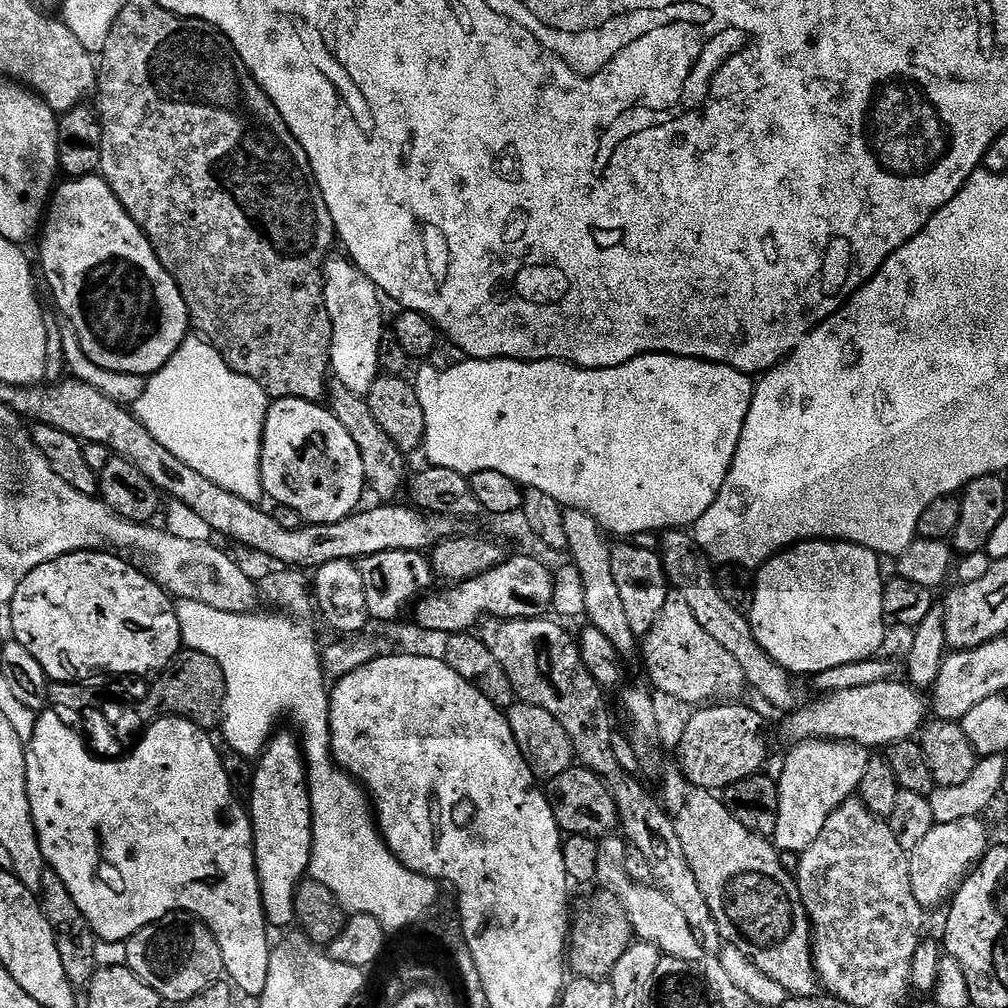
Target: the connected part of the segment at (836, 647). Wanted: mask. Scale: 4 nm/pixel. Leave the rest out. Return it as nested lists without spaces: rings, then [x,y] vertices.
[[[806,540],[785,548],[783,552],[777,552],[765,564],[761,564],[755,573],[756,593],[754,594],[754,606],[750,613],[754,638],[758,638],[758,646],[762,646],[762,650],[766,650],[766,654],[770,654],[770,658],[774,658],[778,666],[782,666],[797,677],[811,678],[822,670],[834,670],[834,666],[846,666],[846,662],[871,660],[884,644],[886,621],[882,610],[882,594],[886,583],[885,577],[880,577],[880,572],[876,568],[844,568],[844,548],[846,549],[846,544],[842,540]]]

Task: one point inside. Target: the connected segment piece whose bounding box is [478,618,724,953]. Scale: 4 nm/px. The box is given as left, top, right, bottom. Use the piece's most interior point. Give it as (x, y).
(543, 660)

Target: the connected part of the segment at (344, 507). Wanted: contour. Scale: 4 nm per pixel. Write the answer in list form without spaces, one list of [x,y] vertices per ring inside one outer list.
[[[302,398],[269,403],[260,477],[269,501],[296,510],[310,524],[336,524],[345,520],[361,507],[360,499],[366,493],[362,454],[358,454],[358,446],[354,446],[354,438],[350,438],[346,426],[338,422],[331,407]]]

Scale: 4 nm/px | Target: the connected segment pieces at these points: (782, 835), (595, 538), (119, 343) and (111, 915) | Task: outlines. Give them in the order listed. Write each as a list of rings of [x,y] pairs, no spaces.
[[[802,740],[784,760],[784,769],[778,775],[780,793],[778,794],[778,826],[774,843],[780,852],[804,852],[814,846],[814,838],[822,834],[826,818],[842,806],[842,802],[853,799],[859,793],[862,777],[866,775],[866,766],[870,759],[869,749],[850,740]]]
[[[564,508],[564,521],[568,543],[566,552],[567,555],[572,555],[569,556],[571,563],[575,564],[582,574],[586,588],[587,623],[593,628],[602,630],[602,634],[606,634],[606,638],[610,638],[610,642],[614,642],[614,646],[622,654],[628,654],[635,648],[637,651],[638,638],[634,630],[630,630],[630,621],[626,619],[626,606],[622,606],[622,594],[618,594],[618,582],[614,582],[613,545],[608,544],[609,537],[600,523],[582,510]]]
[[[93,174],[76,179],[68,178],[63,182],[65,184],[61,183],[49,199],[46,215],[42,221],[42,231],[38,236],[38,241],[40,240],[40,268],[44,271],[44,280],[48,283],[48,288],[52,291],[57,306],[60,307],[61,313],[59,312],[59,315],[66,321],[67,327],[76,331],[78,342],[82,346],[86,358],[90,358],[90,362],[94,362],[106,370],[114,370],[122,374],[134,374],[145,378],[152,376],[158,370],[162,370],[162,366],[166,366],[166,362],[170,362],[170,358],[174,358],[174,354],[180,349],[182,342],[190,335],[188,311],[186,310],[186,302],[180,293],[180,287],[162,266],[162,262],[158,262],[158,254],[154,254],[154,246],[148,241],[144,231],[136,225],[134,218],[130,218],[130,214],[126,214],[122,202],[118,202],[118,198],[110,190],[110,186],[103,176]]]
[[[45,710],[36,718],[34,726],[34,734],[26,741],[26,790],[30,798],[30,814],[34,818],[34,830],[38,834],[38,842],[40,849],[44,855],[44,863],[54,874],[58,874],[58,878],[62,878],[62,882],[66,882],[66,890],[70,890],[70,898],[74,898],[74,902],[78,902],[78,910],[82,910],[82,914],[86,918],[86,922],[90,922],[90,926],[96,931],[97,937],[101,941],[109,940],[110,943],[119,945],[126,942],[138,930],[142,930],[146,926],[150,926],[154,922],[158,922],[162,918],[173,915],[177,912],[187,912],[189,916],[196,916],[206,925],[214,934],[214,938],[218,942],[218,946],[222,950],[222,958],[224,959],[224,970],[227,979],[231,981],[237,989],[240,988],[246,995],[252,998],[258,998],[266,990],[266,974],[270,974],[270,954],[273,945],[268,944],[268,932],[270,933],[270,925],[264,916],[264,907],[262,906],[262,894],[260,893],[260,883],[258,882],[258,874],[256,873],[256,855],[254,854],[254,842],[252,841],[252,817],[249,809],[244,808],[236,801],[236,792],[232,789],[234,784],[233,777],[226,774],[226,770],[222,770],[222,758],[220,757],[220,748],[212,745],[212,740],[205,729],[199,728],[197,724],[191,724],[189,720],[180,720],[176,716],[166,716],[163,720],[153,720],[147,725],[148,733],[143,733],[139,739],[144,743],[144,748],[140,748],[140,752],[136,752],[136,760],[128,760],[128,764],[96,764],[96,760],[88,760],[88,752],[84,752],[84,748],[80,748],[80,740],[76,740],[76,736],[72,736],[72,725],[59,711]]]

